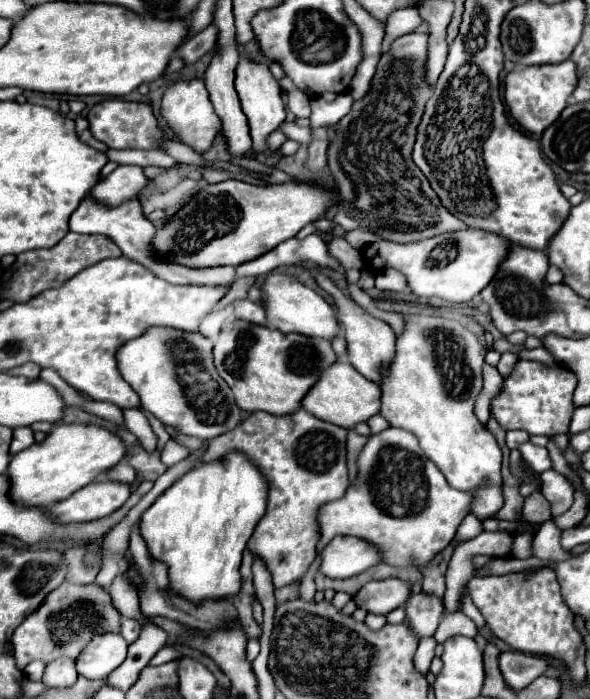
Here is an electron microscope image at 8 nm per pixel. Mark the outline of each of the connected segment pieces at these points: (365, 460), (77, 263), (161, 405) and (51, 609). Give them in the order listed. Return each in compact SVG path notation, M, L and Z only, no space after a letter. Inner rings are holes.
M390 426L380 434L372 434L362 448L356 480L348 486L346 494L320 506L316 520L320 540L312 568L318 568L322 548L338 534L354 534L376 544L384 554L384 562L392 566L414 566L412 560L430 562L450 544L456 528L470 514L470 506L472 492L450 488L436 464L424 456L418 438Z
M68 232L64 236L64 240L60 240L54 248L38 248L38 250L22 252L16 256L16 262L6 270L6 274L2 278L4 298L14 300L14 302L28 302L30 298L38 296L44 290L64 286L72 276L76 276L84 268L88 268L100 260L118 258L118 256L122 256L122 252L108 236L102 236L102 234L86 236L86 234Z
M148 328L142 336L124 342L116 352L116 360L118 360L118 370L122 372L122 378L140 396L144 410L152 412L166 426L172 426L186 436L212 440L212 438L232 430L240 422L240 408L236 406L234 396L230 394L228 386L216 376L216 370L212 366L212 348L214 348L214 340L206 338L198 332L194 334L194 332L182 332L182 330L174 330L174 328ZM172 338L186 340L200 354L202 366L208 368L208 372L214 374L214 380L218 380L222 384L222 390L226 392L226 404L224 404L224 408L220 408L220 416L208 416L208 422L200 422L198 414L188 406L188 400L184 396L184 388L178 382L178 374L176 374L178 366L176 366L176 360L172 356Z
M62 582L56 590L52 590L40 608L32 612L16 630L12 636L14 646L14 658L16 666L20 670L26 668L32 660L44 660L46 664L56 660L58 656L70 656L78 658L78 652L86 646L86 642L92 640L94 632L118 632L120 630L120 612L114 610L110 602L108 590L88 584L88 586L76 586Z

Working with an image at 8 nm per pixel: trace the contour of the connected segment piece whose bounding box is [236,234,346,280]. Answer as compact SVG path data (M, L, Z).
M312 234L304 240L298 238L290 238L282 244L278 244L274 250L244 262L236 268L236 280L238 278L246 278L246 276L262 276L262 274L270 274L274 268L278 266L288 266L288 264L300 264L300 262L314 262L322 268L334 270L338 274L346 276L346 270L342 268L342 264L330 256L328 246L322 242L322 238L318 234Z

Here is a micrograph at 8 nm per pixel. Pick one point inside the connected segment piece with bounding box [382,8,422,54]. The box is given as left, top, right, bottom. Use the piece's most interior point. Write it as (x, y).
(406, 20)

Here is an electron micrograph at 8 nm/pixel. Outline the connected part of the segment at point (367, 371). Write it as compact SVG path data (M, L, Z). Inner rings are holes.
M312 270L310 274L316 278L318 286L320 286L322 290L326 290L326 292L334 298L336 312L338 312L338 322L344 326L344 338L346 338L346 342L348 342L348 352L346 352L348 362L350 362L360 374L364 374L368 380L374 380L376 384L380 384L380 382L382 382L380 366L386 364L386 362L390 360L390 356L394 356L394 344L396 344L396 334L394 334L394 330L392 330L386 322L382 322L382 320L370 316L370 314L368 314L364 308L360 308L352 298L348 298L348 296L334 284L332 278L328 278L326 274L316 272L316 270Z

